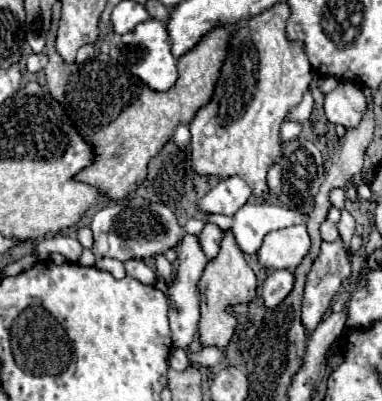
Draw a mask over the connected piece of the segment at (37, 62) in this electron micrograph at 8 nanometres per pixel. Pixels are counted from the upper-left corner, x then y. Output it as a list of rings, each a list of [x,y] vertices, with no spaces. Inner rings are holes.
[[[31,54],[29,58],[27,58],[27,70],[29,72],[39,72],[39,70],[43,70],[45,68],[45,64],[47,64],[47,54]]]

